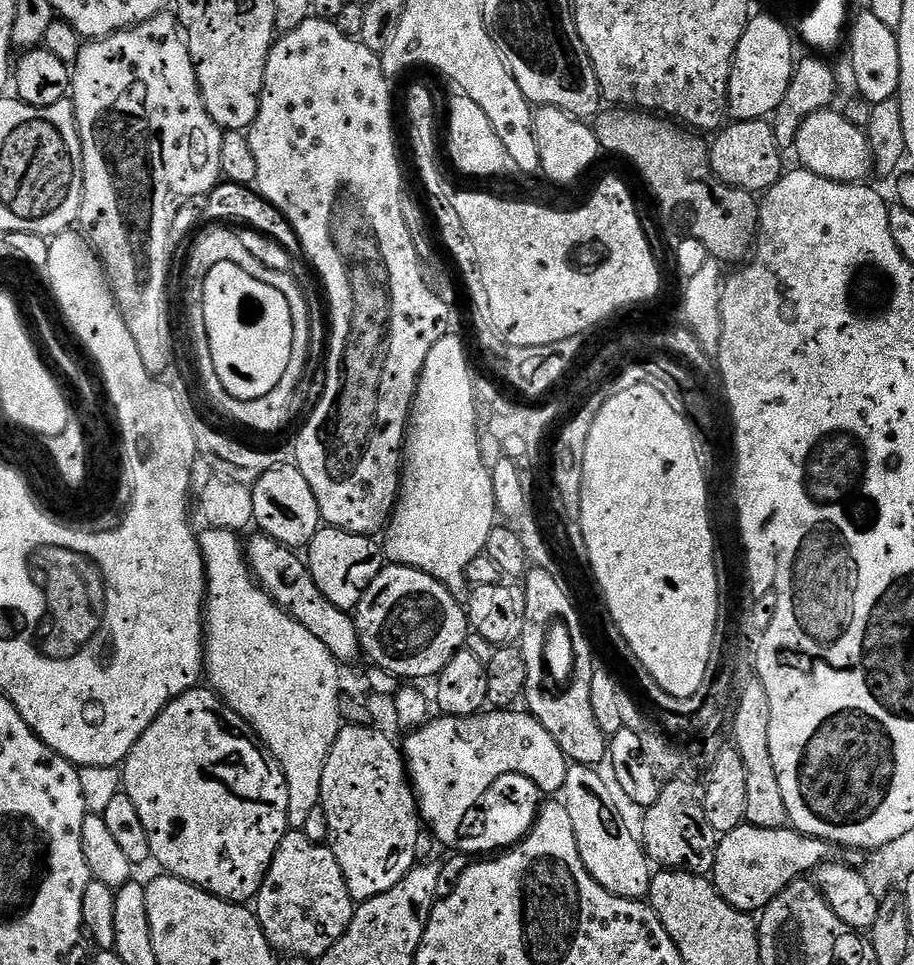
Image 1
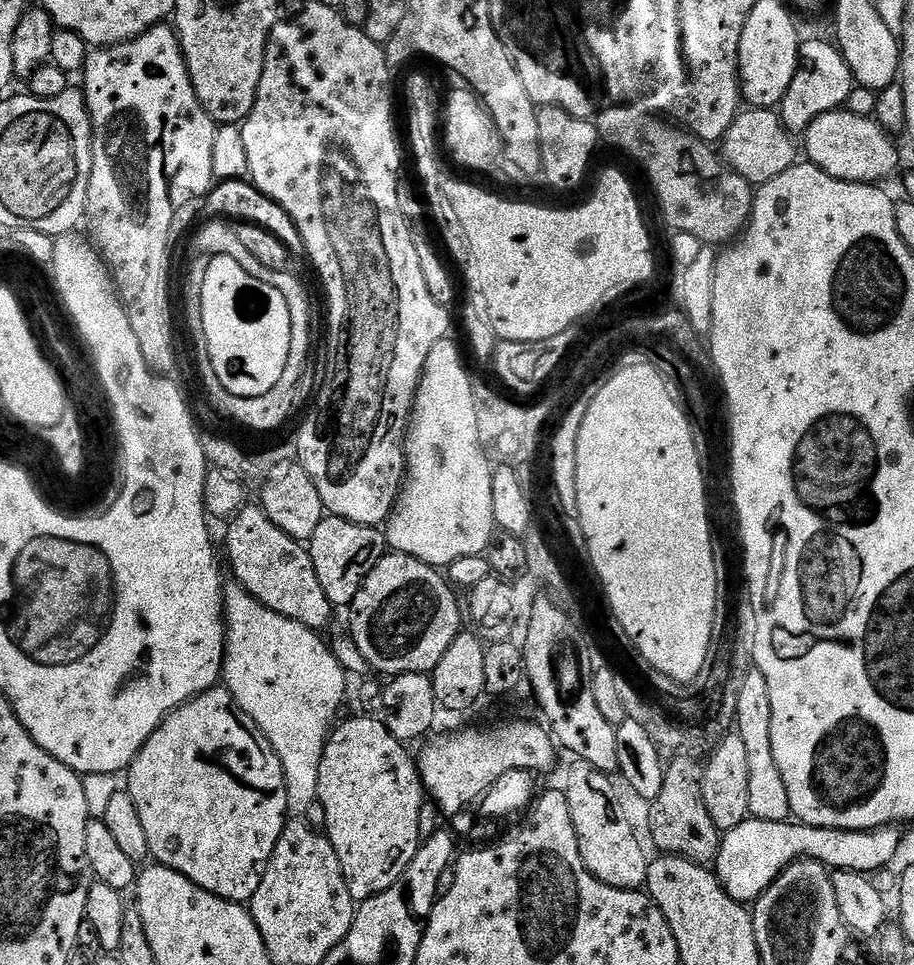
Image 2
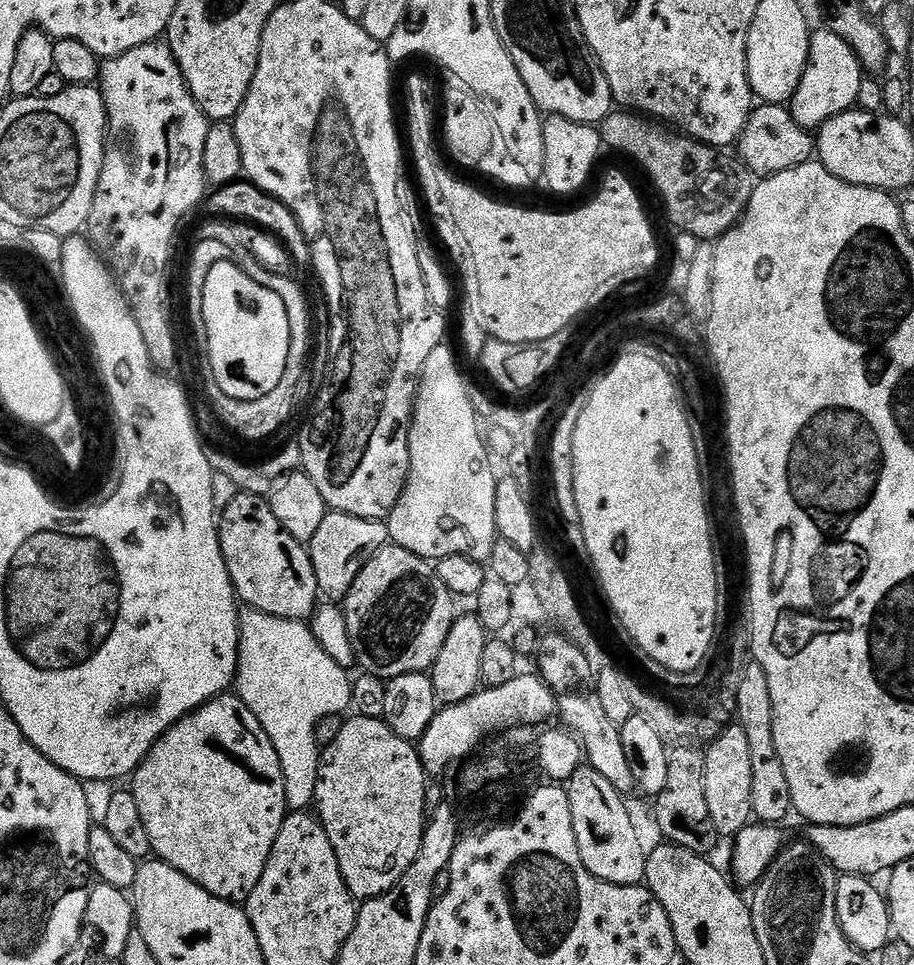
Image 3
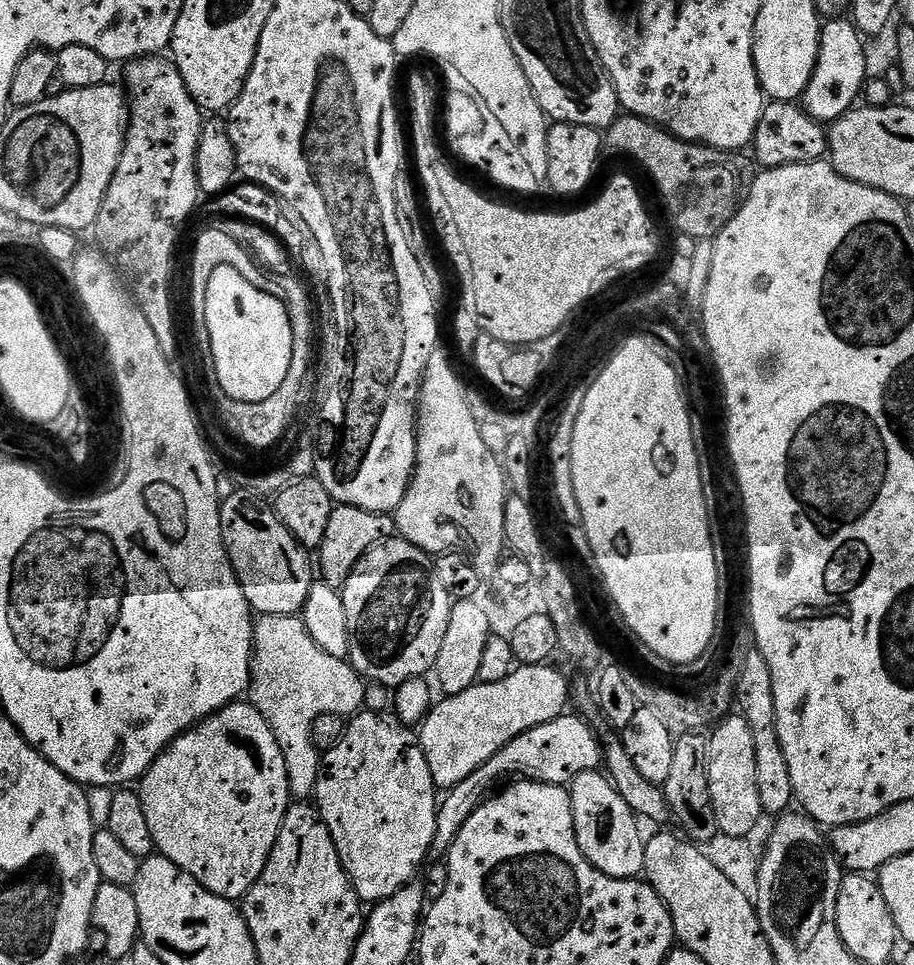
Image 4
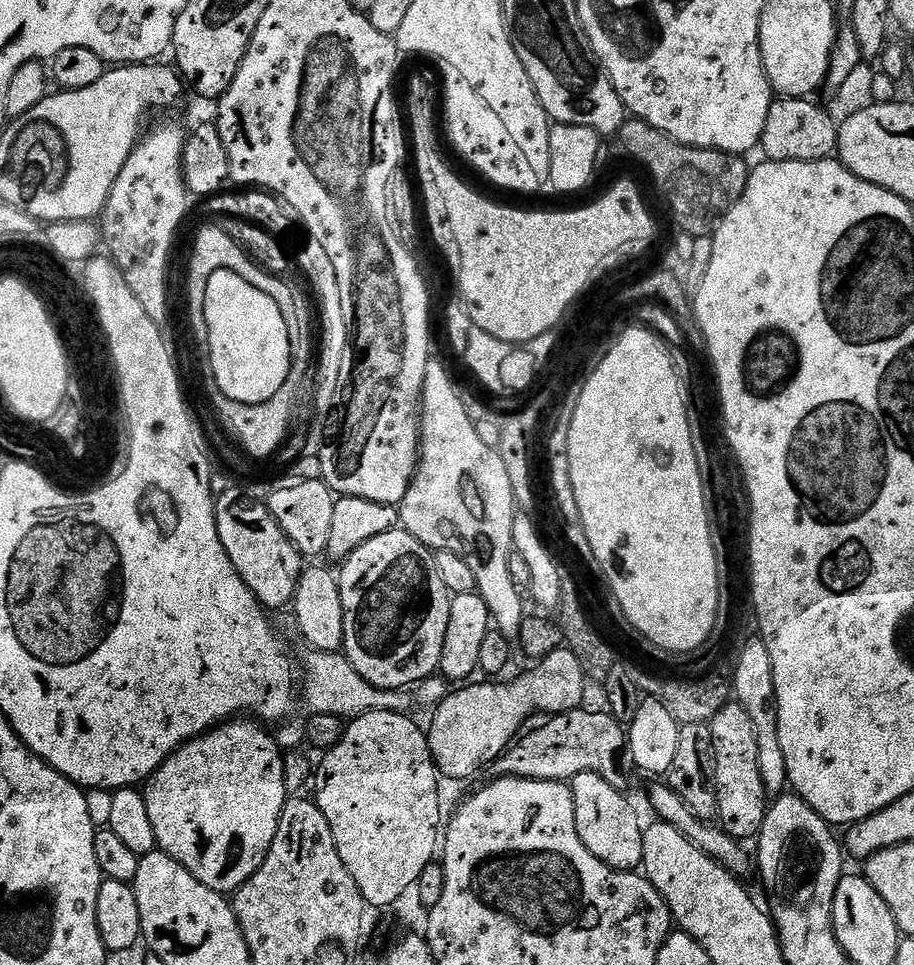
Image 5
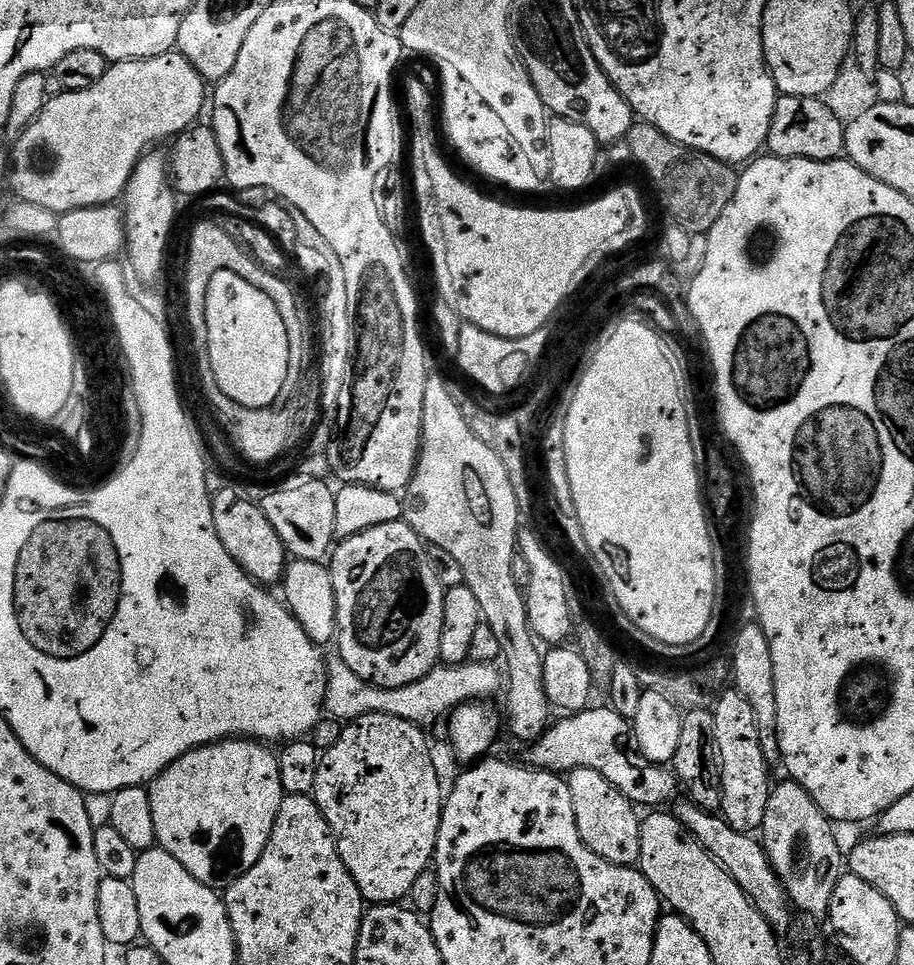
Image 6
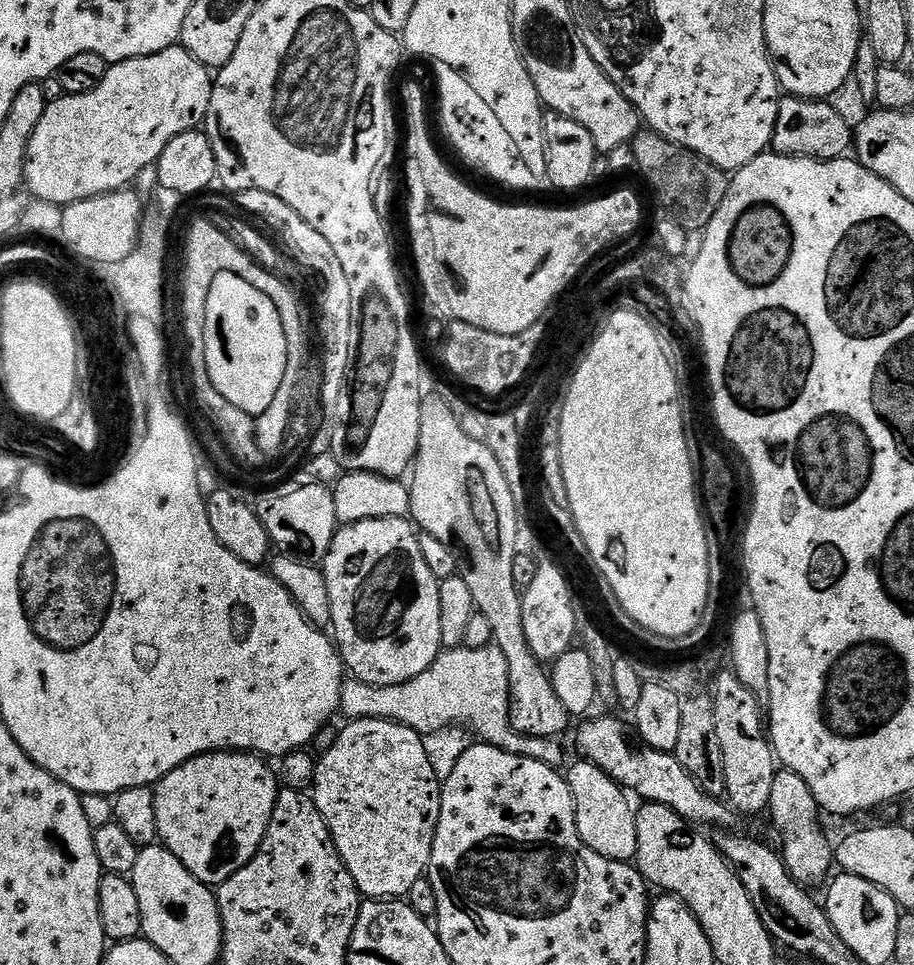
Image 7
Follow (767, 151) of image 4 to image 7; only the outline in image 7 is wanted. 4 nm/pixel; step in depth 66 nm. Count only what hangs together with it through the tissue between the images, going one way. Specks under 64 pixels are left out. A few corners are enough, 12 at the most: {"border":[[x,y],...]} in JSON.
{"border":[[785,95],[771,151],[849,155],[854,128],[827,99]]}

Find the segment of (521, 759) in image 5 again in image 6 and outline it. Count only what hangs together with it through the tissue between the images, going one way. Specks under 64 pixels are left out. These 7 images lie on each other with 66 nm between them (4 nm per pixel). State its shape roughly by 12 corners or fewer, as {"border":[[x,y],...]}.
{"border":[[611,706],[555,721],[531,767],[598,770],[644,810],[677,799],[671,767],[651,764]]}

